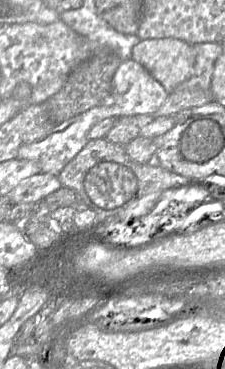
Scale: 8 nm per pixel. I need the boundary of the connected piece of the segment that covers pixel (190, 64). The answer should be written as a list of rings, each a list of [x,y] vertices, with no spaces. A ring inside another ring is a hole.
[[[173,38],[142,40],[132,49],[132,60],[143,66],[169,94],[194,71],[194,46]]]

